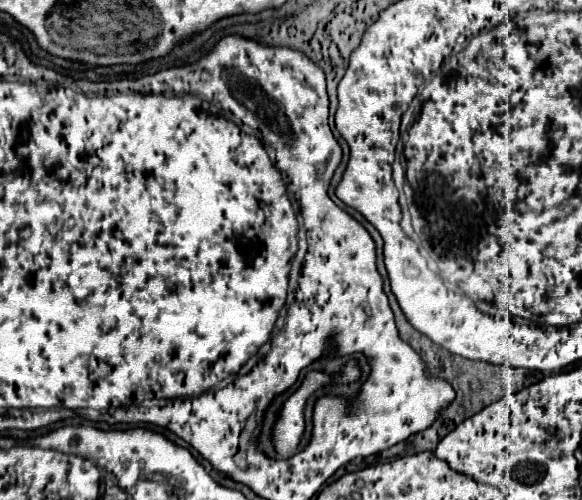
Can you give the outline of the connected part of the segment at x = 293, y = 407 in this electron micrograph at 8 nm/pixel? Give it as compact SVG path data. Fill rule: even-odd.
M310 372L302 386L284 402L280 418L274 426L274 446L282 458L290 458L300 442L304 432L304 404L306 398L318 390L322 384L328 384L330 376L322 372Z

